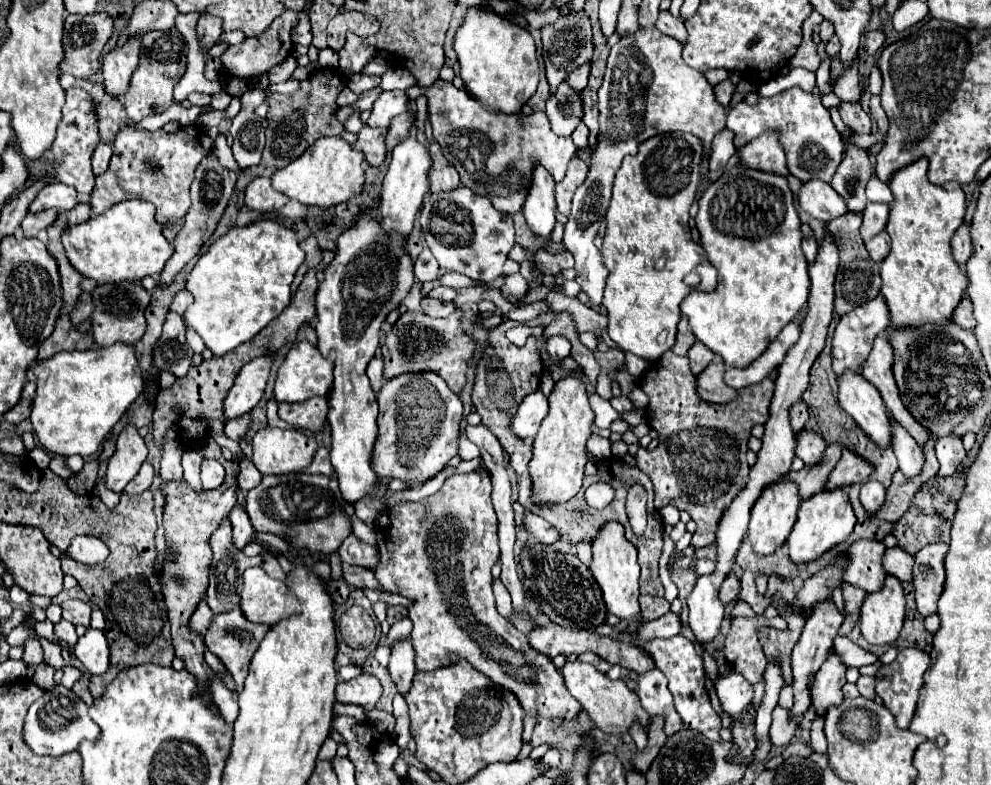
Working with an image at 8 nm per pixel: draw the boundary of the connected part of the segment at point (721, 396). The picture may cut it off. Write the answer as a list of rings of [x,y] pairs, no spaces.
[[[711,362],[709,368],[703,370],[703,374],[697,376],[699,382],[699,394],[707,402],[731,402],[739,396],[735,388],[729,388],[723,380],[725,364],[723,362]]]

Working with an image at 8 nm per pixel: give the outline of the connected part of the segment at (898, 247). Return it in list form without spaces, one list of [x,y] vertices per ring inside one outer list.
[[[923,156],[917,162],[907,164],[903,170],[897,170],[889,180],[893,202],[889,204],[889,220],[885,230],[891,236],[891,254],[881,264],[881,294],[891,312],[891,326],[921,326],[925,322],[949,322],[955,306],[965,296],[965,270],[957,266],[951,256],[951,238],[965,218],[965,192],[931,184],[927,178],[927,168],[929,160]]]

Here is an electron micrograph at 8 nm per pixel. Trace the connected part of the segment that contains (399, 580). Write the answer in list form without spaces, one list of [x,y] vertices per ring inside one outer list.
[[[477,468],[469,474],[451,476],[445,480],[443,488],[427,500],[387,508],[377,520],[375,530],[377,548],[381,554],[381,564],[375,570],[379,582],[385,590],[414,601],[409,608],[409,618],[413,620],[410,640],[415,651],[417,670],[427,672],[467,658],[473,668],[513,690],[525,712],[549,718],[575,718],[579,714],[581,704],[569,694],[553,662],[533,650],[527,642],[527,636],[517,632],[517,628],[511,626],[495,608],[495,598],[491,592],[491,566],[499,558],[499,538],[497,516],[491,504],[491,476],[487,470]]]

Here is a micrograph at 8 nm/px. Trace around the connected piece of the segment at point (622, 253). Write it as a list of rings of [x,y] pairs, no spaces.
[[[661,134],[653,136],[639,146],[637,156],[625,156],[621,168],[615,174],[613,198],[607,210],[607,230],[603,236],[603,258],[609,270],[603,306],[609,316],[607,334],[623,350],[633,352],[649,362],[661,358],[675,342],[677,322],[679,322],[679,304],[685,294],[691,292],[691,286],[685,284],[685,276],[695,272],[699,276],[699,290],[711,292],[717,286],[717,270],[709,262],[705,250],[693,242],[689,230],[689,208],[695,202],[697,184],[699,184],[699,162],[701,162],[701,140],[693,134],[673,136]]]

